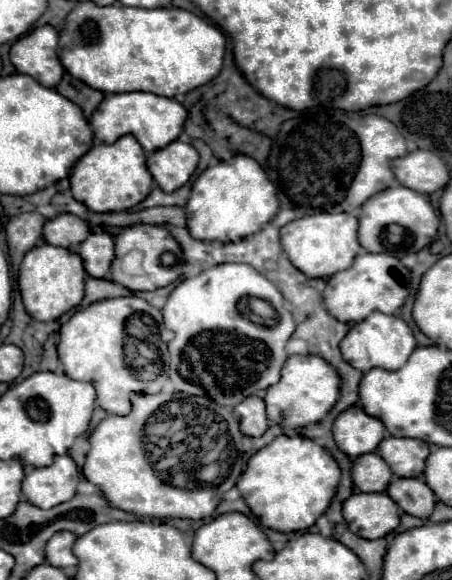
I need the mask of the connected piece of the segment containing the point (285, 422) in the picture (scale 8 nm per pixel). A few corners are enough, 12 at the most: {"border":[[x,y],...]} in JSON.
{"border":[[291,355],[265,395],[267,417],[297,429],[339,399],[339,373]]}

